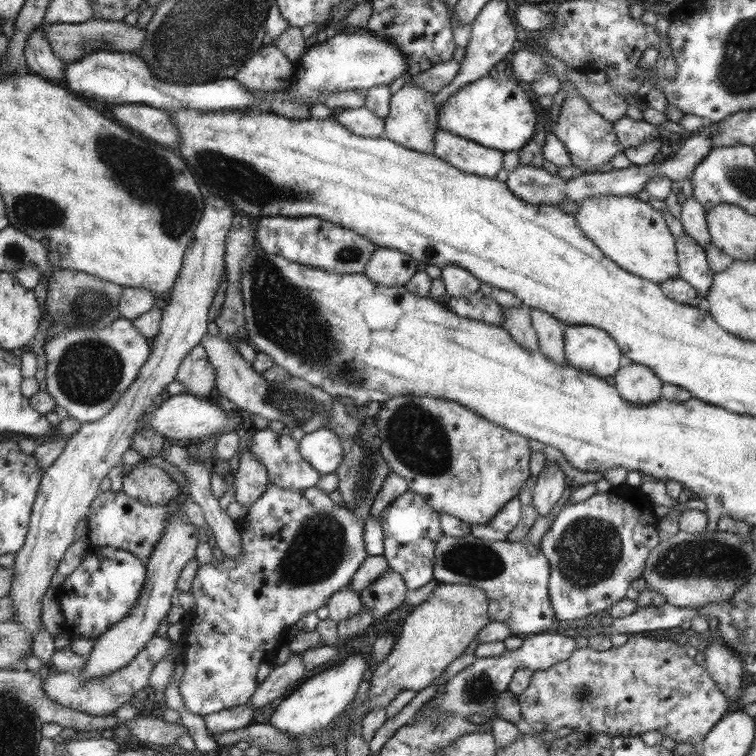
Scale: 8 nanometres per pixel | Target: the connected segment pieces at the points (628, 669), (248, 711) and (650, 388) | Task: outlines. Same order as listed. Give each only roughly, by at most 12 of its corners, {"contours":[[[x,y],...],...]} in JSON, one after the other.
{"contours":[[[628,635],[533,672],[535,733],[698,745],[727,712],[701,666],[659,672]],[[252,706],[228,707],[203,716],[210,734],[245,728],[253,723]],[[628,362],[613,376],[621,398],[646,405],[661,398],[661,380]]]}

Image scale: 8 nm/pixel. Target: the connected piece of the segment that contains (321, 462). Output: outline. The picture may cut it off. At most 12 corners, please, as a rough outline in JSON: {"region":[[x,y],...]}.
{"region":[[322,426],[299,440],[301,459],[319,475],[341,464],[341,444]]}

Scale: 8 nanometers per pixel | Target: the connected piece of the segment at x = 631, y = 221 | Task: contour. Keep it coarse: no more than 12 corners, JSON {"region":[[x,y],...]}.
{"region":[[629,195],[590,196],[574,215],[629,274],[679,276],[663,215]]}

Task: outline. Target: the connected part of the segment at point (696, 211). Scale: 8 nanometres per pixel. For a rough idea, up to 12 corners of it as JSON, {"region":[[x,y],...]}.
{"region":[[693,195],[680,206],[682,229],[701,247],[711,244],[706,210]]}

